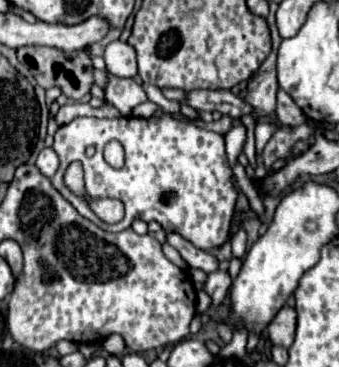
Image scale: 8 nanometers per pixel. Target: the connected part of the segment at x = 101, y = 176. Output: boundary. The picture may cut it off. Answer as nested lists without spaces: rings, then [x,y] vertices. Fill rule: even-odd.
[[[168,114],[160,118],[74,118],[70,124],[58,128],[52,148],[60,158],[60,168],[52,176],[52,186],[98,228],[106,232],[122,232],[130,228],[134,220],[156,220],[166,232],[176,232],[202,250],[212,250],[226,242],[236,204],[236,190],[232,186],[232,170],[226,162],[224,138],[220,134],[200,130],[194,124],[176,120]],[[108,140],[118,140],[126,150],[126,164],[118,170],[102,156]],[[90,144],[96,146],[92,158],[84,154]],[[72,160],[82,162],[86,192],[92,198],[118,198],[124,202],[126,216],[118,224],[104,224],[82,198],[76,198],[64,186],[62,176]]]

